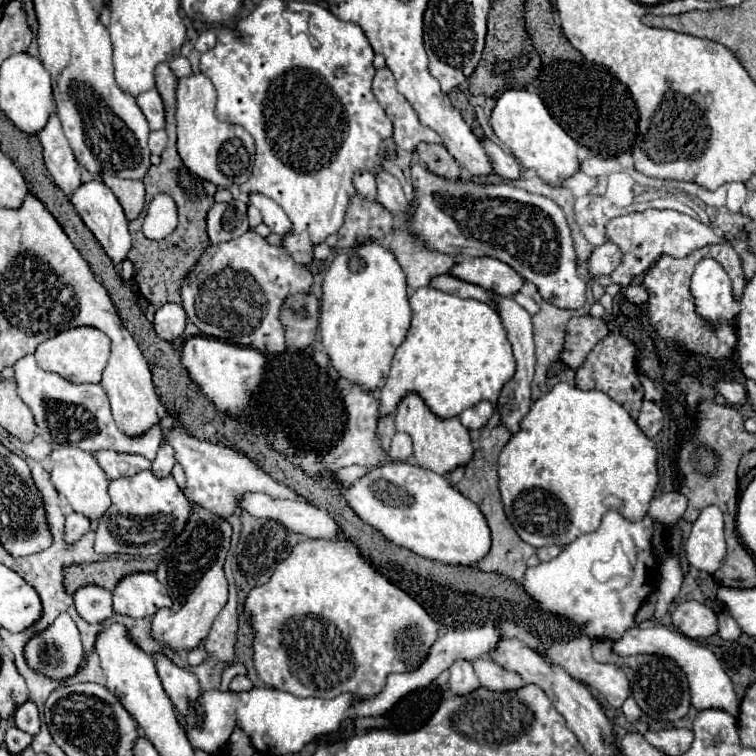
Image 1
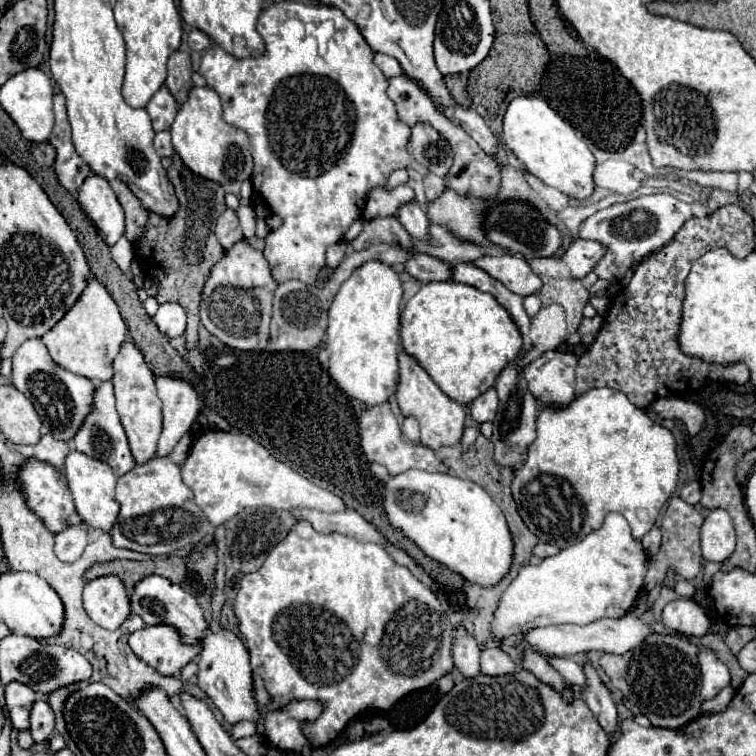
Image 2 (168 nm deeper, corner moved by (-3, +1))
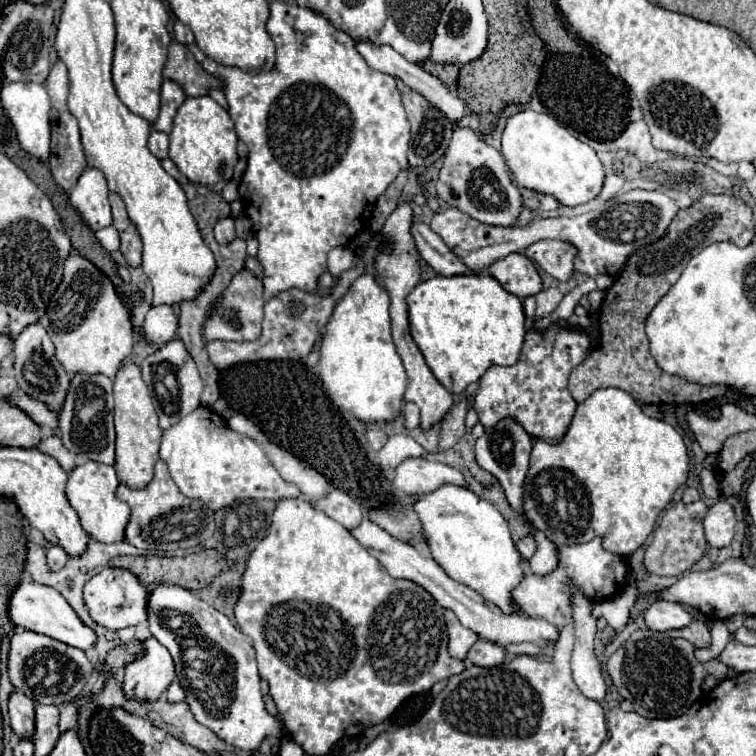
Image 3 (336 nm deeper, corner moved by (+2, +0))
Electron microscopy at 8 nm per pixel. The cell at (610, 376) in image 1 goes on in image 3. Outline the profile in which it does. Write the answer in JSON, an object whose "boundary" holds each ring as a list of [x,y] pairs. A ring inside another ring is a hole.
{"boundary":[[[708,194],[700,198],[688,210],[680,210],[668,234],[654,244],[648,244],[636,250],[622,270],[620,278],[606,290],[602,308],[600,308],[600,344],[594,348],[582,364],[578,364],[570,374],[570,394],[576,402],[586,400],[594,390],[600,388],[620,388],[628,392],[640,406],[646,404],[700,404],[714,396],[724,396],[728,386],[700,386],[688,380],[682,382],[680,376],[666,374],[650,354],[648,338],[644,332],[646,318],[660,302],[662,296],[676,284],[682,270],[688,264],[688,258],[696,256],[702,248],[714,242],[732,242],[736,246],[748,246],[754,240],[754,218],[752,208],[746,206],[740,198],[730,194]]]}

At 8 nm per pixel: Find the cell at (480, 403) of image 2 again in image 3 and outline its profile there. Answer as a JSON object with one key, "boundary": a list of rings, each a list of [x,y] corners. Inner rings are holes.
{"boundary":[[[550,326],[546,334],[528,330],[524,348],[514,366],[492,366],[480,378],[474,410],[484,428],[504,416],[514,416],[534,438],[558,442],[574,416],[576,402],[568,390],[568,376],[590,352],[590,338],[580,330]],[[544,336],[544,338],[542,338]]]}

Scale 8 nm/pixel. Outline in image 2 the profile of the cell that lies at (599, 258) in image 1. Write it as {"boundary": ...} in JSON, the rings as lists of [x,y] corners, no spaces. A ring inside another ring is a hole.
{"boundary":[[[575,239],[561,255],[561,261],[565,261],[571,269],[571,277],[585,277],[589,271],[593,271],[595,263],[605,255],[605,247],[597,241],[587,239]]]}

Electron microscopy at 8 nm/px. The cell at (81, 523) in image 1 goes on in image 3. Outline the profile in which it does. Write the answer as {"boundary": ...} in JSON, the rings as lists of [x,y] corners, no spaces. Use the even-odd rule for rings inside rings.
{"boundary":[[[50,546],[50,550],[48,550],[48,566],[50,566],[50,570],[60,570],[66,562],[68,562],[68,552],[62,548],[62,546]]]}

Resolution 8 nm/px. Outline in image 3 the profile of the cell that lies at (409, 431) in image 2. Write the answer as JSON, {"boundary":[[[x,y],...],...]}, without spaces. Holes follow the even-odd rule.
{"boundary":[[[408,402],[402,410],[402,416],[404,416],[404,428],[406,430],[414,430],[414,428],[420,426],[420,410],[418,410],[416,404]]]}

